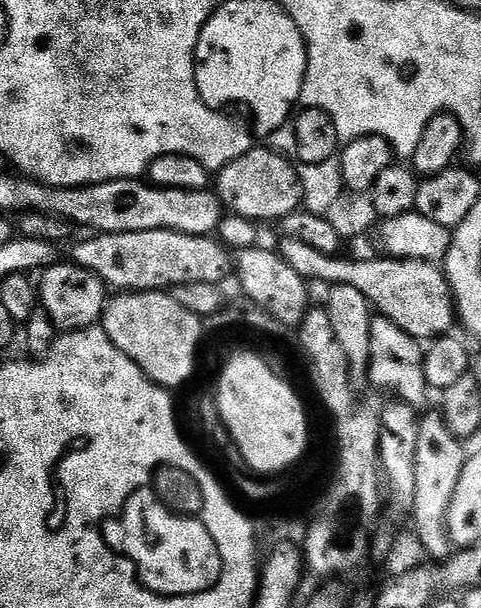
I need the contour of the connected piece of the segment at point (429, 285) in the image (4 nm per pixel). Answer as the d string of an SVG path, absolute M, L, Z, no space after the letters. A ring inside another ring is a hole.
M291 237L281 238L278 253L290 265L290 269L298 272L303 279L315 281L321 279L327 285L354 285L354 289L358 289L373 308L379 314L384 315L394 325L398 325L398 329L402 329L406 333L410 333L415 339L421 341L431 341L447 335L453 330L452 319L454 323L454 300L452 298L452 290L448 288L448 276L435 263L428 263L425 259L397 259L395 257L375 257L366 261L358 261L351 257L343 257L339 254L327 255L318 249L314 249L310 245L306 245L300 239Z

